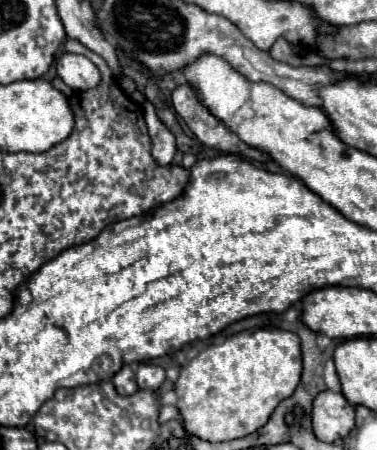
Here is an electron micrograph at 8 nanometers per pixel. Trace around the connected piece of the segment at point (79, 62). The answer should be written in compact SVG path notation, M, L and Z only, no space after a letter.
M62 54L56 60L56 70L58 76L76 92L92 90L102 80L94 62L90 62L86 56L80 54Z

